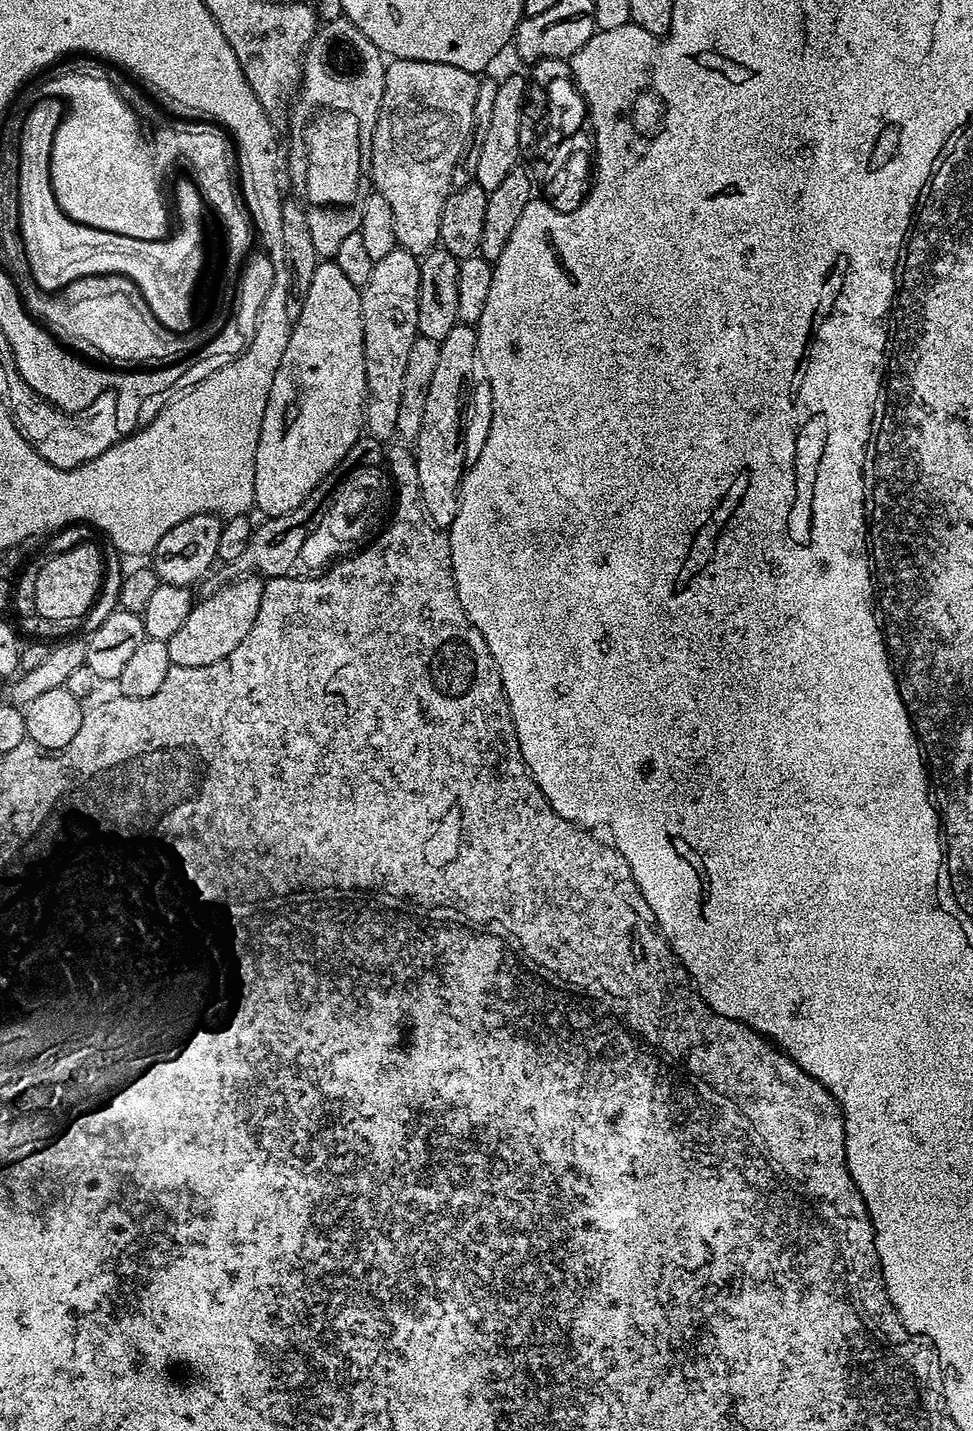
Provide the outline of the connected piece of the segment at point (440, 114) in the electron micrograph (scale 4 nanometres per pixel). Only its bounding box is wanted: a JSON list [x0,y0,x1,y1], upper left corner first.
[370,59,480,258]

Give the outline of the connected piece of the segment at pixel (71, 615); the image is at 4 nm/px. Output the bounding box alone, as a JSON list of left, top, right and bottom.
[35,544,104,625]

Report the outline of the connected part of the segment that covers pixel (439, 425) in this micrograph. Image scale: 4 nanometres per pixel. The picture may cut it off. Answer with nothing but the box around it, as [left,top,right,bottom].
[414,323,478,530]

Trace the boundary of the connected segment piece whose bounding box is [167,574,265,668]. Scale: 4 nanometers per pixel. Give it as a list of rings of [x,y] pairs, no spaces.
[[[255,574],[237,576],[234,580],[223,583],[215,592],[205,595],[204,601],[193,603],[189,616],[182,623],[176,634],[167,640],[170,650],[170,662],[173,668],[197,668],[198,666],[210,666],[210,662],[218,662],[234,650],[250,634],[250,626],[254,626],[254,618],[258,618],[258,606],[262,606],[262,594],[265,581]]]

